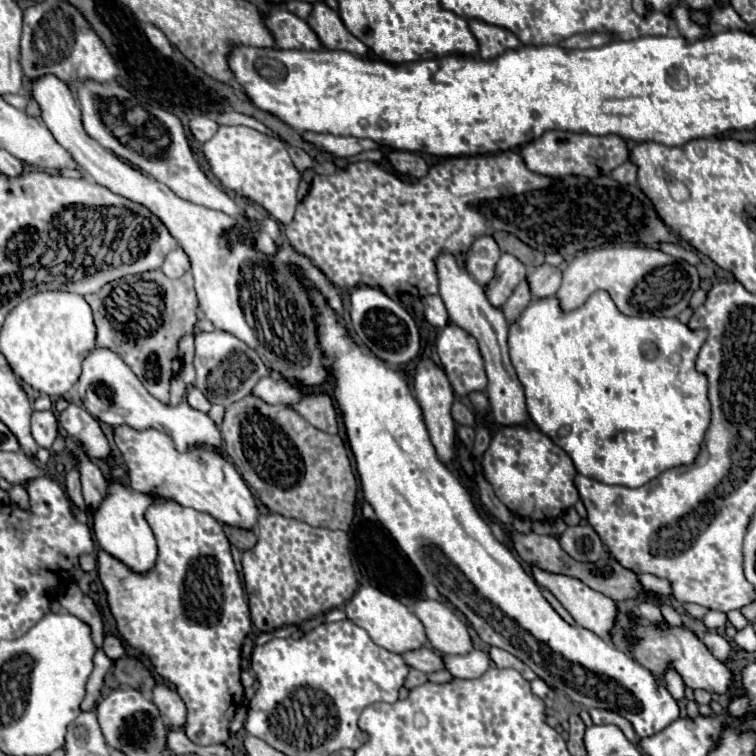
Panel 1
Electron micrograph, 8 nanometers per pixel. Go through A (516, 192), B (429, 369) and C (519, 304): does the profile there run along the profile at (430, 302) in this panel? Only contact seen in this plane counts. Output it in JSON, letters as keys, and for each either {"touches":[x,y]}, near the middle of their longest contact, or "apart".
{"A":{"touches":[429,295]},"B":"apart","C":"apart"}

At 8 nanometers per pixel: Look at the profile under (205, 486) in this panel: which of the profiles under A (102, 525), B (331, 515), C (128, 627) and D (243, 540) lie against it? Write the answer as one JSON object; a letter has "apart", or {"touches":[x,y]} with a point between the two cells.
{"A":{"touches":[140,491]},"B":{"touches":[238,471]},"C":{"touches":[197,510]},"D":{"touches":[238,527]}}

